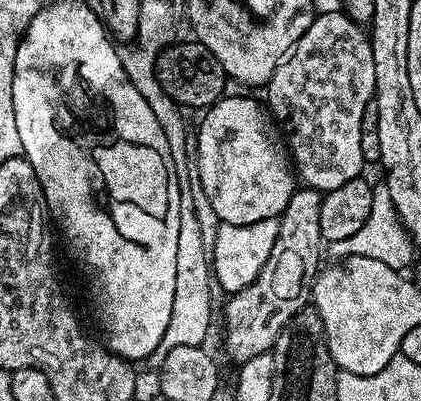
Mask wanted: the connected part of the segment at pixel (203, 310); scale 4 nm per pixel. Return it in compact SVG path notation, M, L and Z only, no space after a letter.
M182 232L175 247L175 300L171 304L171 324L159 340L159 348L149 355L148 365L159 368L167 360L167 352L184 346L201 346L213 322L213 290L215 279L211 273L211 258L203 248L203 236L196 232Z

